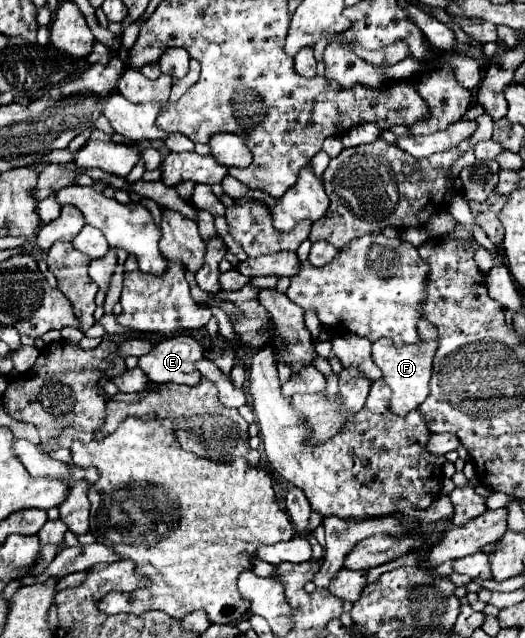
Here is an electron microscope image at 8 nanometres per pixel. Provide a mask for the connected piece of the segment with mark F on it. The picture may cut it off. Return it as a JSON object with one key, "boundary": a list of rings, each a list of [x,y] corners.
{"boundary":[[[418,319],[418,335],[422,339],[422,343],[418,345],[406,345],[406,347],[392,347],[390,339],[378,339],[372,343],[372,361],[378,365],[378,369],[382,371],[382,381],[392,389],[394,399],[390,401],[390,411],[394,411],[396,415],[406,415],[408,411],[418,409],[420,403],[424,403],[424,399],[430,393],[430,375],[432,375],[432,357],[436,351],[436,327],[426,321],[426,319]]]}

